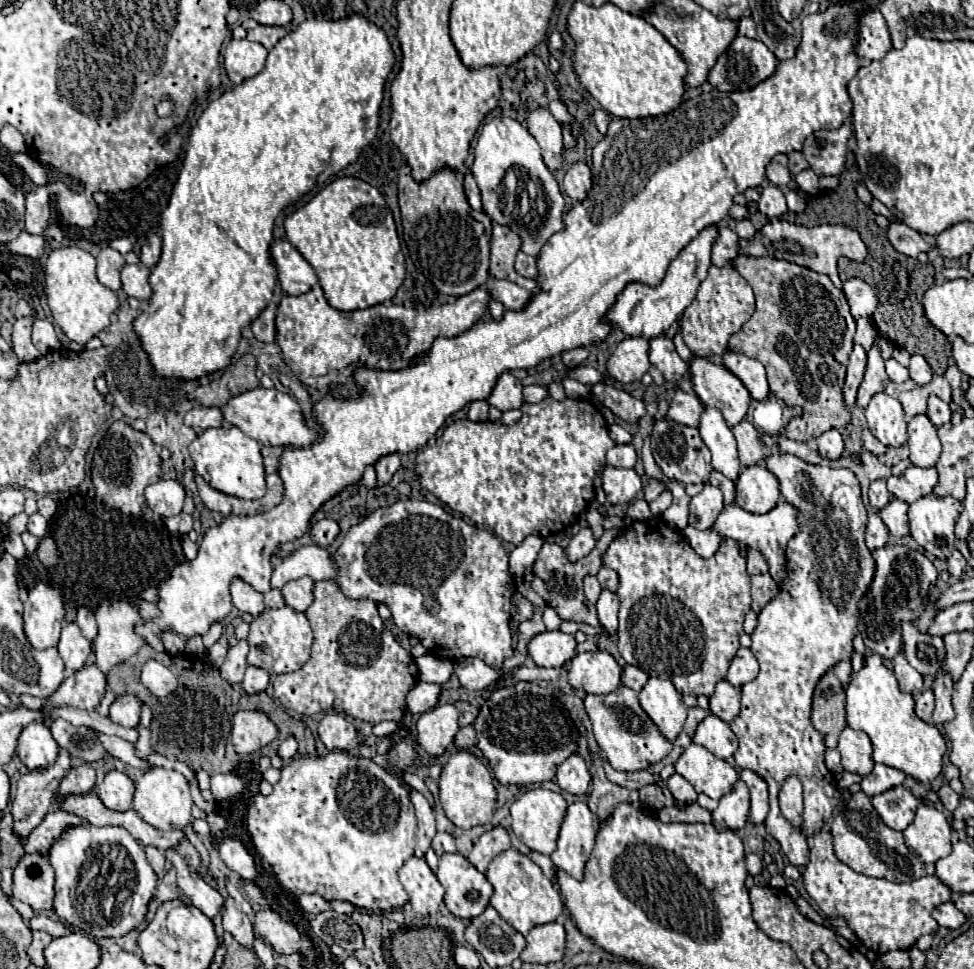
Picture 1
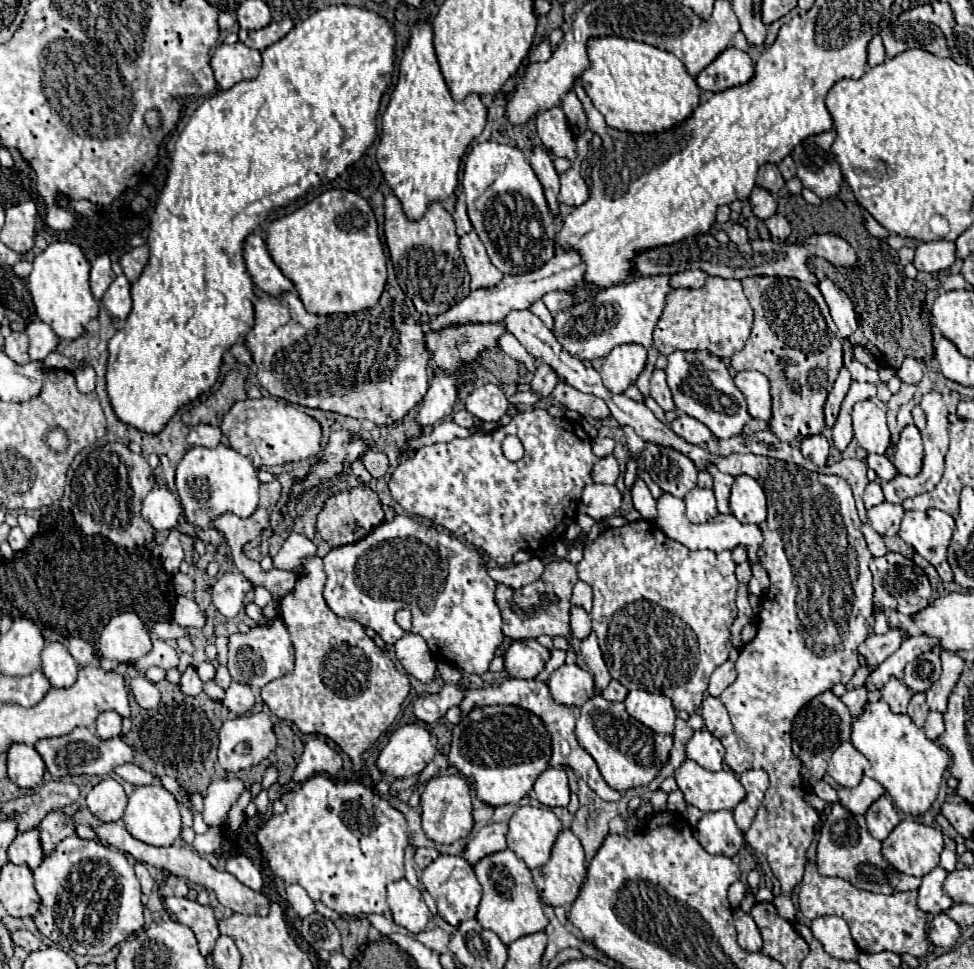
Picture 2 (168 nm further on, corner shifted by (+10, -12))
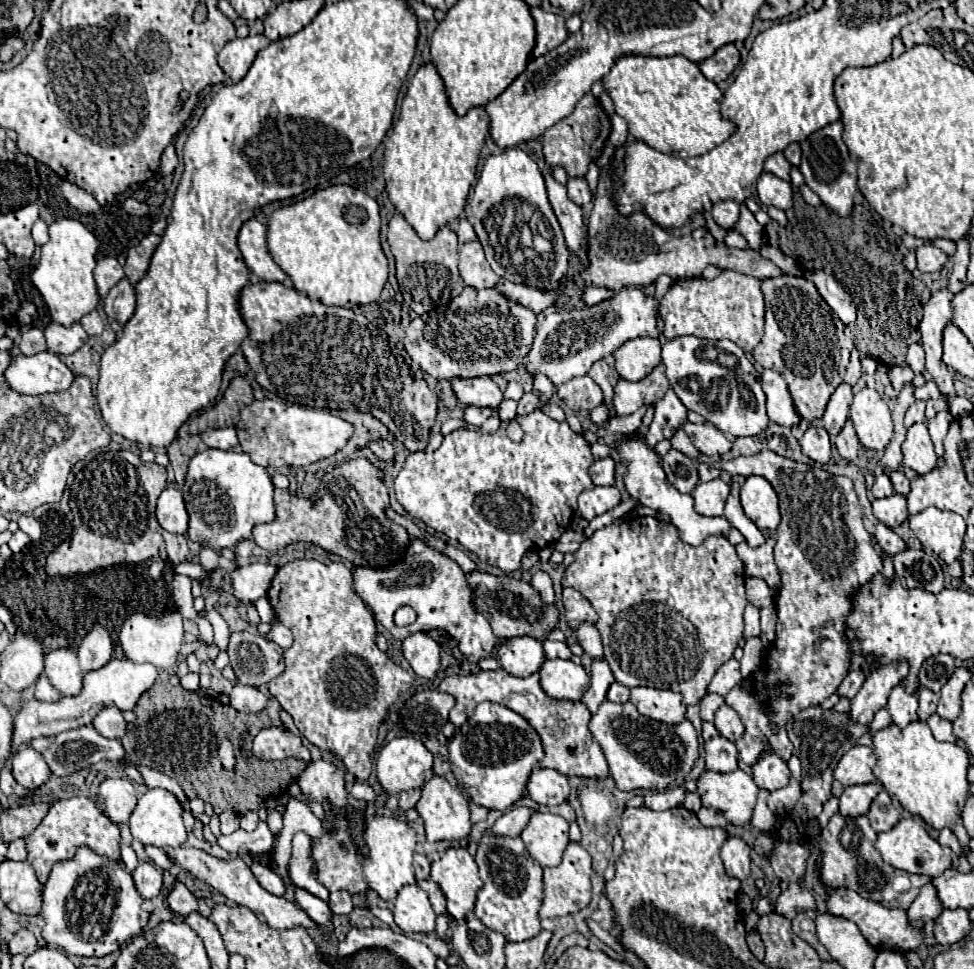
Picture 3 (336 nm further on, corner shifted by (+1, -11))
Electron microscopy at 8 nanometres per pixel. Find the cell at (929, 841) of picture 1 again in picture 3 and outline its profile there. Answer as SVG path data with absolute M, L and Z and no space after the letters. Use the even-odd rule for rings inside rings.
M901 819L893 829L877 833L875 849L881 853L881 857L883 857L885 863L893 865L895 869L903 869L907 873L923 873L923 875L929 875L929 877L939 877L945 869L951 869L953 851L949 847L941 847L913 819Z

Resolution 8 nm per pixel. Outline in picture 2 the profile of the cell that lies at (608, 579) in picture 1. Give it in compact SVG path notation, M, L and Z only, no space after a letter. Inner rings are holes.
M576 582L574 586L574 592L572 592L572 604L576 606L582 606L586 612L592 610L592 592L590 592L590 586L586 582Z

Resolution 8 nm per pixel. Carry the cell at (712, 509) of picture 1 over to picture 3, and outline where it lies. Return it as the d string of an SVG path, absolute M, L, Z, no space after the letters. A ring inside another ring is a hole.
M721 477L707 483L699 483L691 493L695 499L695 511L707 517L721 517L729 491L731 491L729 483L723 481Z

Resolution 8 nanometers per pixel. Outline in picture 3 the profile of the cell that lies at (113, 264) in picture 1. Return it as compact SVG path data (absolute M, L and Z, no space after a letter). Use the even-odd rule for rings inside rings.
M103 257L97 261L97 267L93 269L93 279L97 283L97 291L101 297L105 297L111 287L123 279L125 273L123 273L123 267L119 265L119 261L115 257Z

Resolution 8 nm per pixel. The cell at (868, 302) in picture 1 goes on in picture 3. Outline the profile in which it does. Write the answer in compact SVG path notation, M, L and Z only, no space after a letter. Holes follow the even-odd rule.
M819 269L819 271L805 273L805 277L815 283L819 295L827 301L827 305L837 313L837 317L845 325L855 323L855 303L851 295L841 287L841 283L833 275L827 275L825 271Z

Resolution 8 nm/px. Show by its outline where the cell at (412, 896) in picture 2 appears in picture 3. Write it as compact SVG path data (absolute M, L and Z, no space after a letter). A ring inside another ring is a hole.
M405 885L393 903L395 923L405 933L433 933L435 911L429 903L427 893L419 885Z

